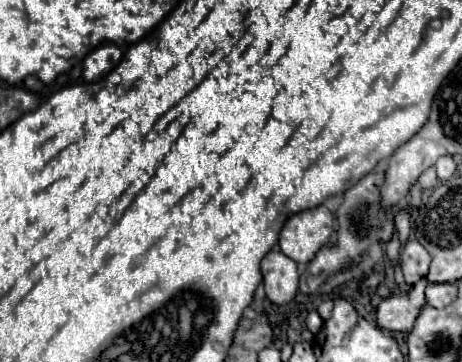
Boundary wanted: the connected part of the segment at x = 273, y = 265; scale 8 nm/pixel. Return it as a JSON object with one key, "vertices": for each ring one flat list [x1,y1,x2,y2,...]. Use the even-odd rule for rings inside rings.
{"vertices":[[269,251,261,261,261,273,265,283,265,293,271,303,289,303,299,287,299,273,293,259,285,257,281,251]]}

